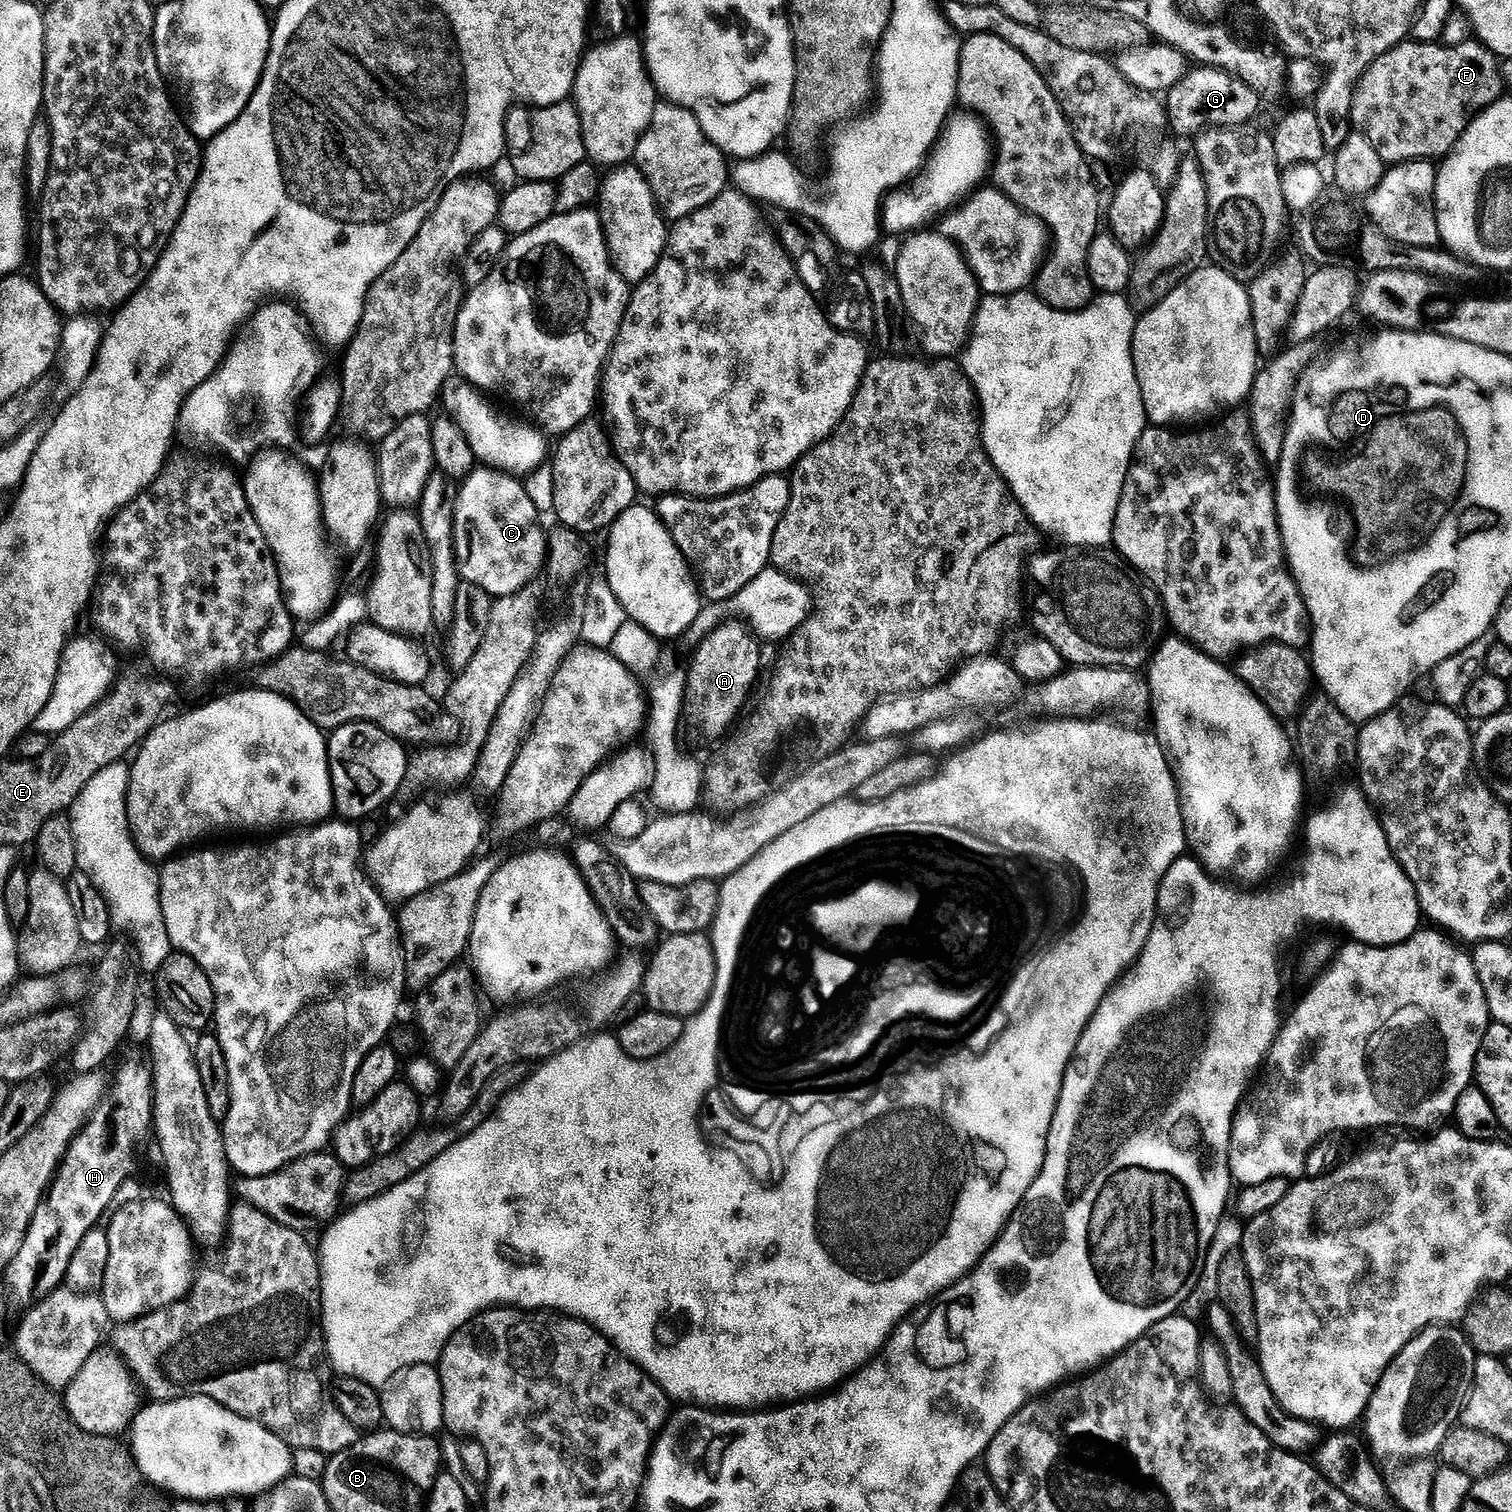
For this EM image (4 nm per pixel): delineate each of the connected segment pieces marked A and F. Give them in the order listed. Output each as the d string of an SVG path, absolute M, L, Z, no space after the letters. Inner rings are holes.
M729 618L720 624L695 649L696 658L692 670L687 671L687 679L696 686L700 695L700 728L708 736L723 732L742 709L756 678L760 674L760 644L756 632L746 623L739 624Z
M1405 42L1396 48L1392 48L1386 54L1382 54L1365 70L1362 78L1356 83L1356 90L1352 94L1352 114L1350 124L1355 131L1362 133L1370 140L1371 146L1377 150L1378 154L1384 160L1385 165L1393 166L1404 164L1408 161L1431 160L1439 161L1448 155L1452 148L1460 141L1462 134L1468 128L1468 123L1472 121L1473 116L1478 110L1488 108L1496 100L1505 95L1506 89L1502 78L1500 77L1500 63L1495 52L1488 51L1483 44L1479 42L1467 42L1462 45L1447 46L1441 42L1435 43L1417 43Z

